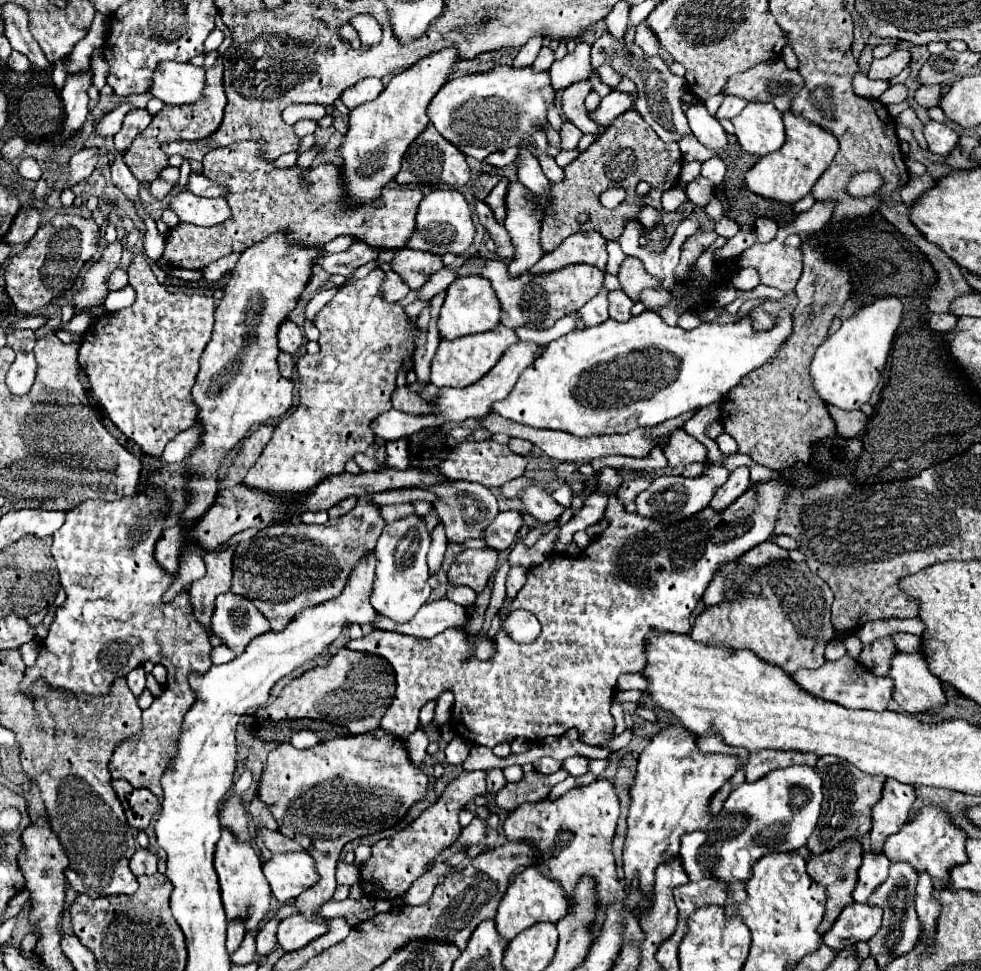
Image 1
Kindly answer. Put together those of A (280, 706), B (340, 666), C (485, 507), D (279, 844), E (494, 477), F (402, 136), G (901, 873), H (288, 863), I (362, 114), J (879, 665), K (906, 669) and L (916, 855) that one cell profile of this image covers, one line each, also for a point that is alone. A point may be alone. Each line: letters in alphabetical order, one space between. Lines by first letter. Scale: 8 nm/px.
A B
C
D
E
F I
G
H
J
K
L

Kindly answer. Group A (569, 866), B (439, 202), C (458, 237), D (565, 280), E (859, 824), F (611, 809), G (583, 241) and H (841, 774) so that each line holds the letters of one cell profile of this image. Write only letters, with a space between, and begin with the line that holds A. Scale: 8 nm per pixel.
A F
B C
D
E H
G

